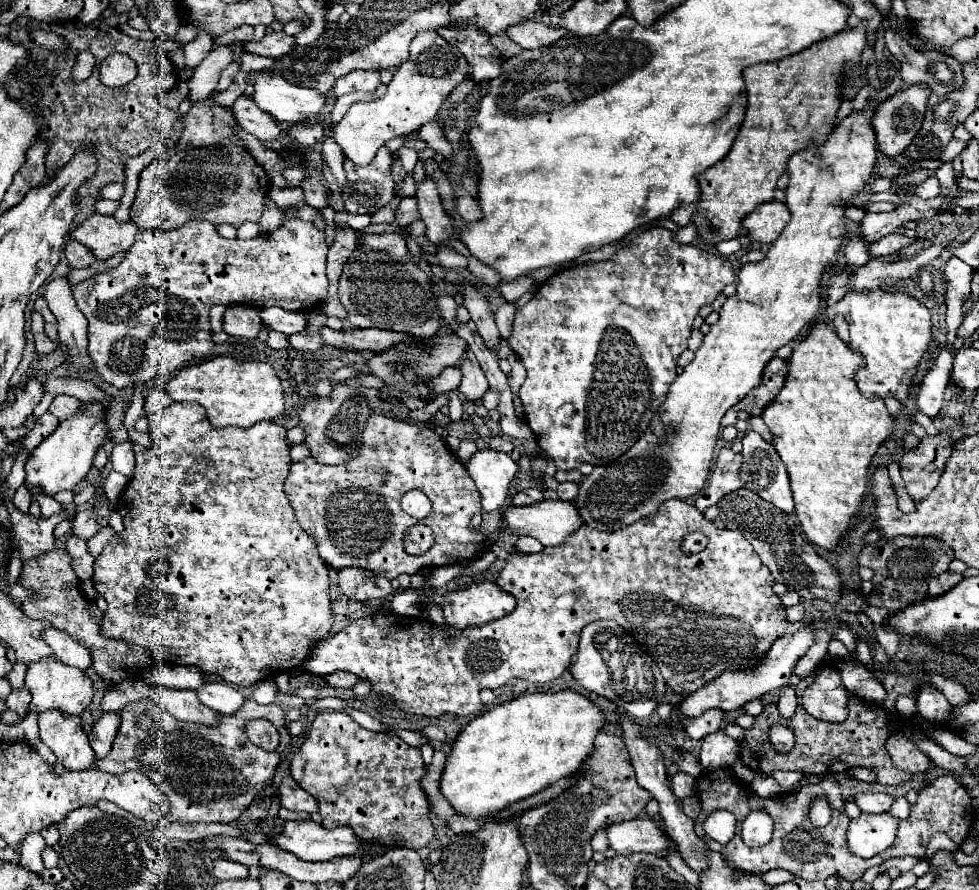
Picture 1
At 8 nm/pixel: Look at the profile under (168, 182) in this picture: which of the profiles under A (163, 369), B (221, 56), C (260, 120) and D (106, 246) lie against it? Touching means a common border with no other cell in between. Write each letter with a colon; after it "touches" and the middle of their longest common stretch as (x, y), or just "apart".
A: touches (179, 227)
B: touches (203, 99)
C: touches (232, 116)
D: touches (135, 224)

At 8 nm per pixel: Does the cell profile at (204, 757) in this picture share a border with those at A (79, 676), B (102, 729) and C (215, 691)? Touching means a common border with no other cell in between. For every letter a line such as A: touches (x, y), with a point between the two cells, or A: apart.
A: apart
B: touches (114, 737)
C: touches (233, 712)

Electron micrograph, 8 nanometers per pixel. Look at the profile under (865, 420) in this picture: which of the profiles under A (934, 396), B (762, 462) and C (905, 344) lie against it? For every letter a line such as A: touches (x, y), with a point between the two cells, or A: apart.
A: apart
B: touches (787, 475)
C: touches (859, 370)

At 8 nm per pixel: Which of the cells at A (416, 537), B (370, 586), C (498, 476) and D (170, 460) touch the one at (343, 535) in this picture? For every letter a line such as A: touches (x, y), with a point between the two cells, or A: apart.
A: touches (428, 547)
B: touches (367, 570)
C: touches (475, 486)
D: touches (297, 519)

